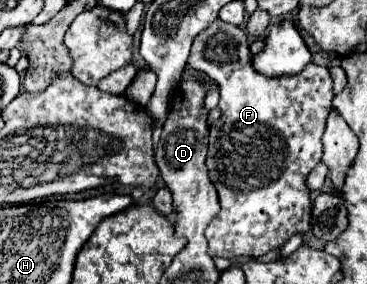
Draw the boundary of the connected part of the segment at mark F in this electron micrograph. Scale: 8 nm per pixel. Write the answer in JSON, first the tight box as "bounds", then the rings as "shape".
{"bounds":[188,19,334,259],"shape":[[[216,19],[208,29],[204,29],[204,33],[198,33],[196,39],[194,39],[194,45],[192,45],[192,53],[188,57],[188,65],[192,69],[200,69],[204,71],[210,79],[214,79],[220,87],[220,109],[222,109],[222,117],[210,127],[210,143],[208,143],[208,159],[206,159],[206,165],[208,165],[208,171],[210,171],[210,179],[214,183],[214,187],[218,189],[218,195],[220,195],[220,213],[208,223],[208,229],[206,229],[206,239],[208,239],[208,253],[212,257],[226,257],[226,259],[232,259],[232,257],[240,257],[240,255],[246,255],[246,257],[260,257],[264,253],[268,253],[270,249],[278,249],[280,245],[284,245],[284,241],[288,241],[288,237],[292,237],[294,233],[306,233],[308,231],[308,223],[310,223],[310,191],[306,189],[306,177],[308,173],[316,167],[316,163],[322,159],[322,133],[324,133],[324,127],[326,127],[326,117],[328,113],[332,111],[332,99],[334,99],[334,89],[332,89],[332,77],[328,73],[326,67],[320,67],[320,65],[314,65],[314,63],[308,63],[304,67],[302,73],[298,75],[284,75],[284,77],[264,77],[262,73],[258,73],[252,65],[252,55],[250,55],[250,49],[248,49],[248,37],[246,33],[236,27],[236,25],[230,25],[230,23],[222,23],[220,19]]]}

